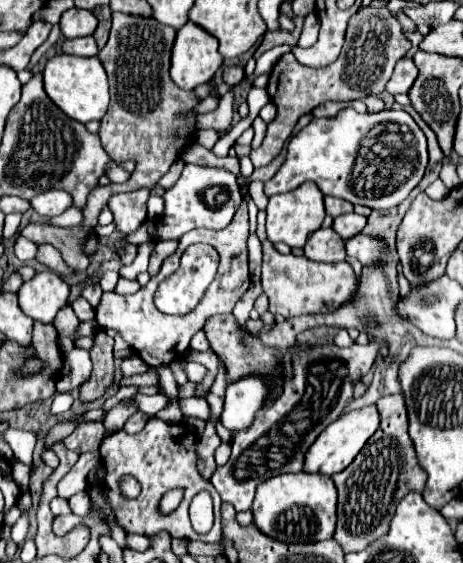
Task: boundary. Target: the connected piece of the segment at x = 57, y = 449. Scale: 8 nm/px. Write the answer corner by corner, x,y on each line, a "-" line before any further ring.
57,442
57,444
53,446
53,452
59,456
61,464
57,466
57,470
53,470
53,474
51,474
51,476
55,476
55,478
59,478
59,480
61,480
61,476
65,476
65,474
71,470
71,466
77,462
79,454
77,452
71,452
71,450
65,448
61,442

